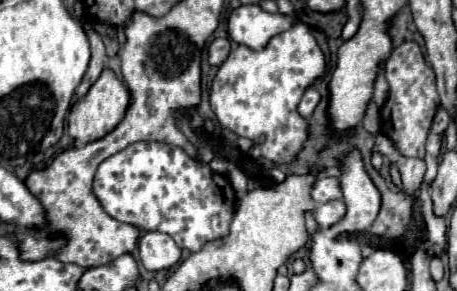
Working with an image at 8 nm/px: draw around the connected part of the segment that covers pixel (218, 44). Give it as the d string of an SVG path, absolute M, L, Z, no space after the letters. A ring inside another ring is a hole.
M215 38L209 46L209 64L213 64L213 66L223 64L229 50L231 50L231 42L227 38Z

